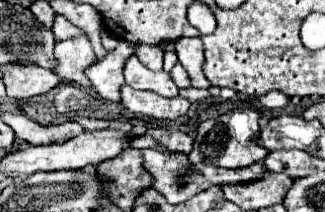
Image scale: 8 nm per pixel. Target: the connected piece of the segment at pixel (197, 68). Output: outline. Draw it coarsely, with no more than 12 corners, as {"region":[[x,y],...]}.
{"region":[[178,39],[176,55],[192,87],[208,89],[202,41]]}

